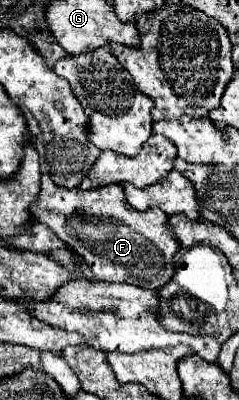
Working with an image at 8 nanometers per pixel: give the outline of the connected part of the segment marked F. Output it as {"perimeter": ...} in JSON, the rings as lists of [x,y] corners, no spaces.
{"perimeter":[[[43,174],[41,196],[31,212],[33,220],[47,224],[103,282],[127,282],[139,288],[157,290],[173,276],[173,256],[179,250],[179,242],[169,232],[165,212],[157,208],[137,212],[125,200],[121,184],[93,190],[67,190],[53,184],[53,180]]]}

